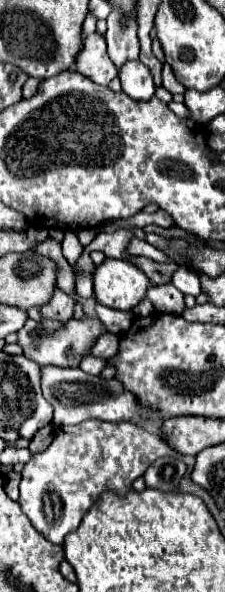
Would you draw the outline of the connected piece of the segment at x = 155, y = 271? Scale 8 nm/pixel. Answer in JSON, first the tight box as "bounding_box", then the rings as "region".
{"bounding_box":[130,256,178,286],"region":[[[134,256],[130,258],[130,262],[134,266],[138,266],[154,286],[160,286],[160,284],[170,284],[172,280],[172,274],[178,270],[178,264],[176,262],[170,262],[170,264],[158,264],[150,258],[144,258],[144,256]]]}

